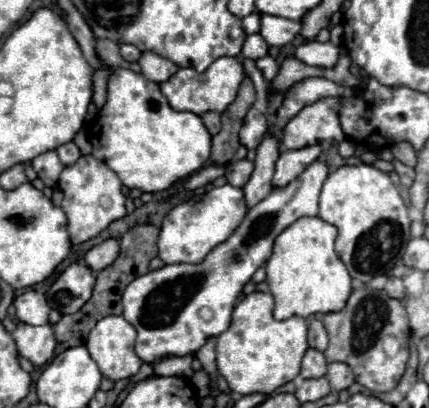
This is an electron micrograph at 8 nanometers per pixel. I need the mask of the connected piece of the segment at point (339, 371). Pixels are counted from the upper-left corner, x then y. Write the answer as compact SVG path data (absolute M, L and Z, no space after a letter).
M333 362L333 364L329 364L327 380L331 382L333 392L339 392L339 390L349 388L349 386L355 382L355 374L353 374L353 370L351 370L347 364L343 364L343 362Z

